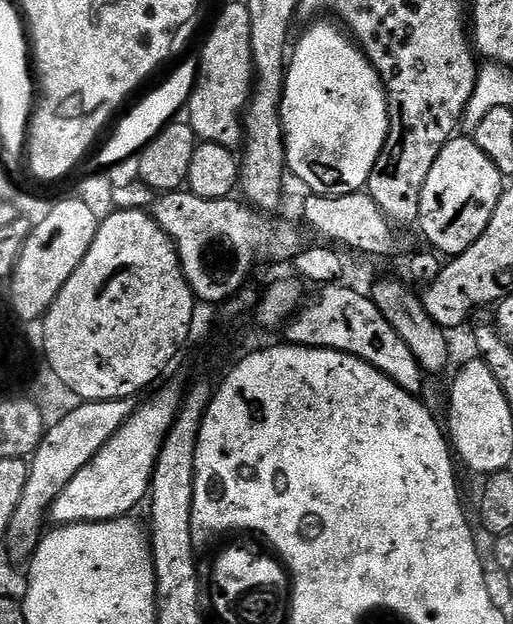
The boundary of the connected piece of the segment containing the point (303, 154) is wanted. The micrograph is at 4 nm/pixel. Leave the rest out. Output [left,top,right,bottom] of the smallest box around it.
[282,19,390,197]

